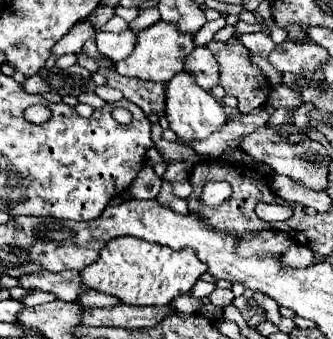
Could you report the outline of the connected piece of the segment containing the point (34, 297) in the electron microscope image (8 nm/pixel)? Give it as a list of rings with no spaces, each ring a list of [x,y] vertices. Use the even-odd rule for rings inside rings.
[[[34,290],[30,296],[26,296],[22,302],[26,306],[38,306],[38,304],[44,304],[44,302],[50,302],[54,300],[54,296],[50,296],[50,292],[42,292],[42,290]]]

